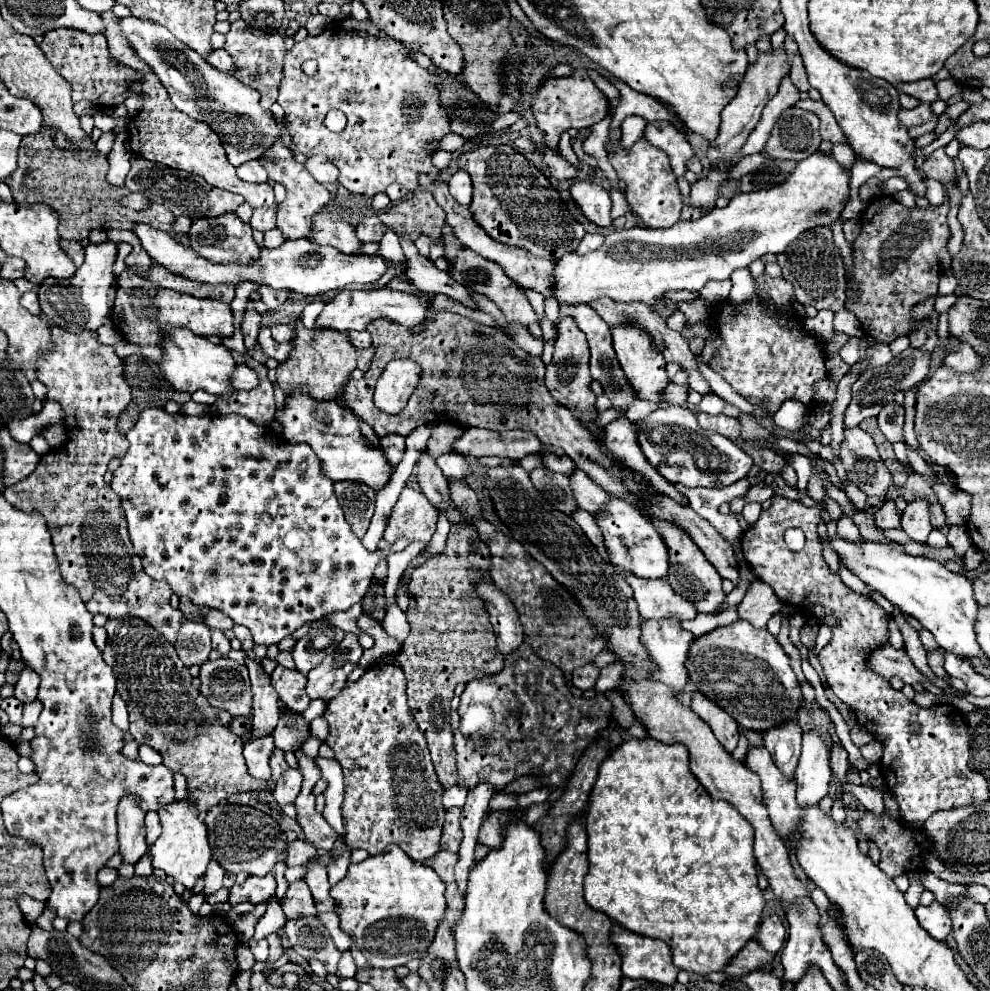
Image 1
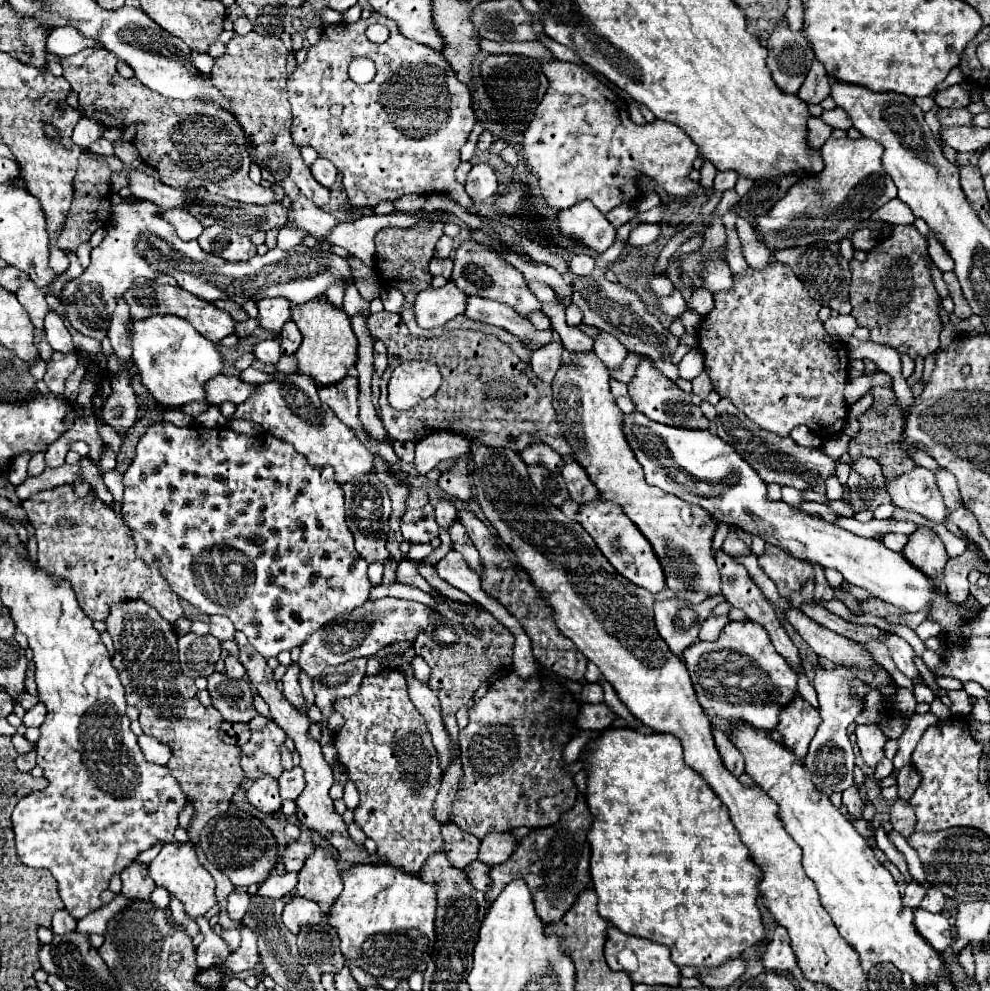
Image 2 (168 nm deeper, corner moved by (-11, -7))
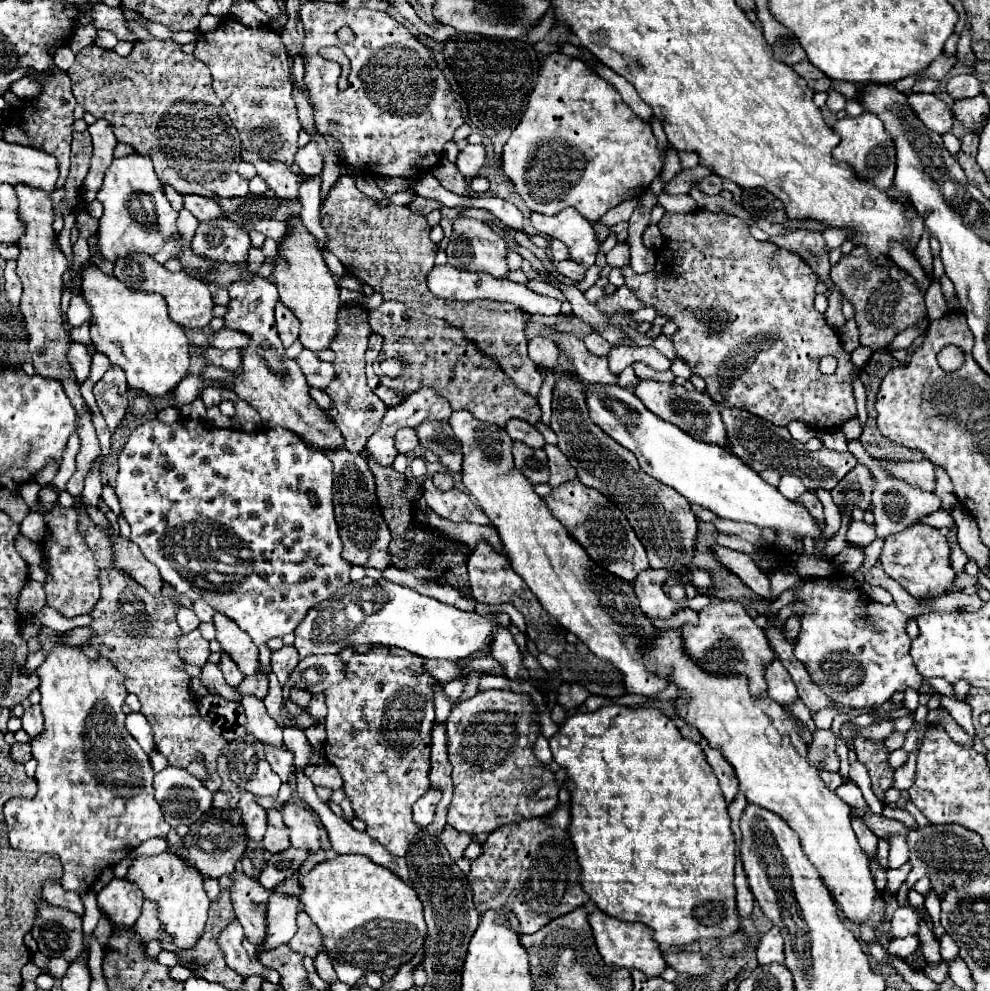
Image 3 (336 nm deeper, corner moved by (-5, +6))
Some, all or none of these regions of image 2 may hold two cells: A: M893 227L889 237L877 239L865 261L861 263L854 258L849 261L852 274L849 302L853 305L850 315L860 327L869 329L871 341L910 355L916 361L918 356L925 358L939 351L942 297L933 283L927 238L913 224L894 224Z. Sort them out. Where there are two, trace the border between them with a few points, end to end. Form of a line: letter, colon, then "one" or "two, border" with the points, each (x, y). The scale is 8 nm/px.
A: one

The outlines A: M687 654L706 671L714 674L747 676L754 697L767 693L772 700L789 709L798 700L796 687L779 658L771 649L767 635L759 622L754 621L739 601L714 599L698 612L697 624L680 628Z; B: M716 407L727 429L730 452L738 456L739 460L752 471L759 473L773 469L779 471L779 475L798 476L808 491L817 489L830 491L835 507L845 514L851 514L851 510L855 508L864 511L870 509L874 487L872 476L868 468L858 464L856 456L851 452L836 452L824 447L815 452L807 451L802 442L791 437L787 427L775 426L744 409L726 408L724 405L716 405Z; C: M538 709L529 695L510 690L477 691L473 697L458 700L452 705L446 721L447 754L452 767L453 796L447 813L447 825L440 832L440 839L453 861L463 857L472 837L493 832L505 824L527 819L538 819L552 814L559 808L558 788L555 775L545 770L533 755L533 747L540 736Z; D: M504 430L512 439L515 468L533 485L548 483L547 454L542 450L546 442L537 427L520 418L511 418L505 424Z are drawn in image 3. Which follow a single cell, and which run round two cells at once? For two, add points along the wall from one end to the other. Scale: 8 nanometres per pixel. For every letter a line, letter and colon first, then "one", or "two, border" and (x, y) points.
A: two, border (775, 658), (764, 668), (763, 676), (767, 692)
B: two, border (857, 462), (842, 477), (830, 491)
C: two, border (447, 825), (452, 826), (458, 831), (463, 831), (471, 837)
D: two, border (512, 440), (518, 439), (531, 447), (541, 449)

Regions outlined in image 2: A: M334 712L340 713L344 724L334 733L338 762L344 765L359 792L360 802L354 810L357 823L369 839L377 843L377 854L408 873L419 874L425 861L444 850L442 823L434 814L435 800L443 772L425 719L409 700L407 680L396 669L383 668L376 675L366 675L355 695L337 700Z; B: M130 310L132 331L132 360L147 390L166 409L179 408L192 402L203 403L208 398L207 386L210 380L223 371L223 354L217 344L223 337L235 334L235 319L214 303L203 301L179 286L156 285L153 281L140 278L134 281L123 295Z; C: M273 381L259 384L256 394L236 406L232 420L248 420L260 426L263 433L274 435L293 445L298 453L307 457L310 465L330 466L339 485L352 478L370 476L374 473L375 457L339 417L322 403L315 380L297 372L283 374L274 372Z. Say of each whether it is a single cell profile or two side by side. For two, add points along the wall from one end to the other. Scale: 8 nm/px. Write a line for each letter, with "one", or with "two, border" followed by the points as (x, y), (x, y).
A: one
B: two, border (131, 321), (141, 320), (155, 314), (173, 314), (186, 319), (199, 332), (216, 344)
C: one

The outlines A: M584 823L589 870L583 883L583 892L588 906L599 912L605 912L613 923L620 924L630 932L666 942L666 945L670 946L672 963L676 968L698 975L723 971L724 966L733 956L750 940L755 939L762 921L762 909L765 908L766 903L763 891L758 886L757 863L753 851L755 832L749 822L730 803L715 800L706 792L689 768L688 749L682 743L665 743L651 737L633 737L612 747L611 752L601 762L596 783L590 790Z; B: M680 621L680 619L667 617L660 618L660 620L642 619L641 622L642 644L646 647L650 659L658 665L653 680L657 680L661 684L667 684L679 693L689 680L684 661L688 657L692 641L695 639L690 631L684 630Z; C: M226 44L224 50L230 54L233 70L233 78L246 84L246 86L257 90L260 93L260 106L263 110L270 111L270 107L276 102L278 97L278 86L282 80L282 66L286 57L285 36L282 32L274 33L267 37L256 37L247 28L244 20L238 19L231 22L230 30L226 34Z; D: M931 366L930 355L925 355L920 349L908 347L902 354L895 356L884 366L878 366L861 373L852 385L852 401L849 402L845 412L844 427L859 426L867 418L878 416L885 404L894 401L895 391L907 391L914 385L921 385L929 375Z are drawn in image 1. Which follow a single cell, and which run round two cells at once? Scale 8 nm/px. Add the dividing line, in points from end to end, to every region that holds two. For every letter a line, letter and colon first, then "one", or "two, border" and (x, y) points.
A: one
B: one
C: one
D: one

